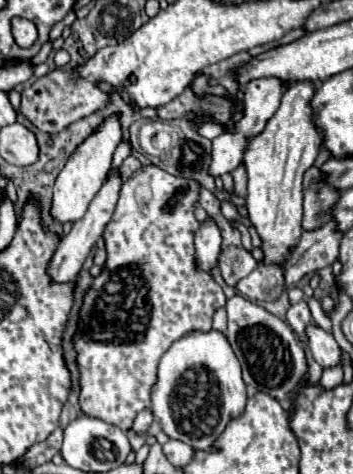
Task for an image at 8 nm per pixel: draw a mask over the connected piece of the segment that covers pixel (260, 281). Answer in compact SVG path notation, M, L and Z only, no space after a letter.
M297 80L291 84L283 98L279 110L267 122L265 130L251 142L245 152L247 170L247 210L249 220L255 226L259 238L269 238L269 248L263 248L263 260L257 268L239 280L237 290L249 300L273 302L285 292L283 262L289 258L293 248L301 238L301 214L303 214L303 172L313 166L319 146L323 142L321 130L315 126L311 100L317 84L311 80Z

